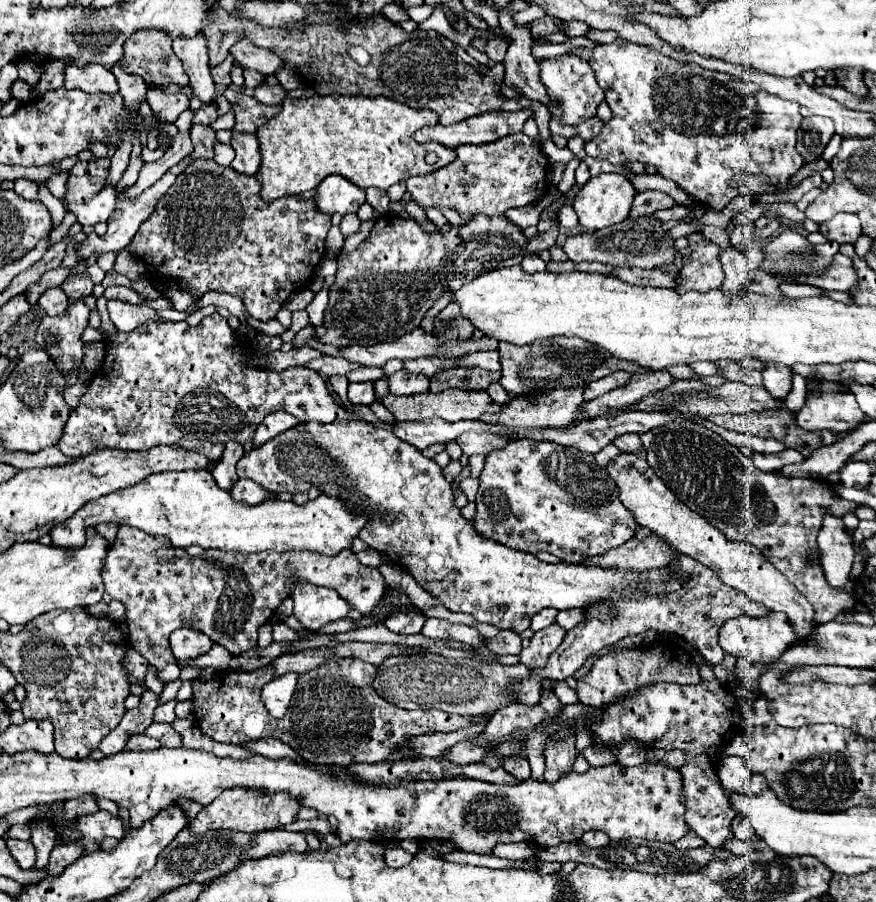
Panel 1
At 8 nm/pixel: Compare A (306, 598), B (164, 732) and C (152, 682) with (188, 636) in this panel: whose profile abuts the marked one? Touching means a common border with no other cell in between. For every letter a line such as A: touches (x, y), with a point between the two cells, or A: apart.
A: apart
B: apart
C: apart

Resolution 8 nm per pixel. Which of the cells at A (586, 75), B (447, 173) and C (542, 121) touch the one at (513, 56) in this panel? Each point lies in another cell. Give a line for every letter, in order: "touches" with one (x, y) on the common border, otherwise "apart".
A: touches (542, 82)
B: apart
C: touches (538, 101)

